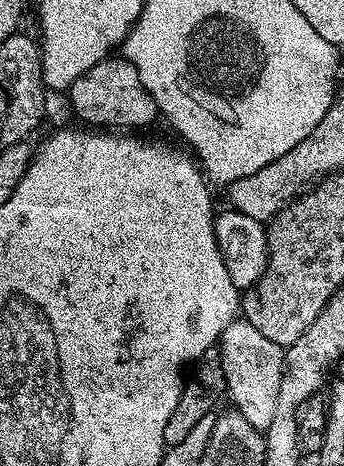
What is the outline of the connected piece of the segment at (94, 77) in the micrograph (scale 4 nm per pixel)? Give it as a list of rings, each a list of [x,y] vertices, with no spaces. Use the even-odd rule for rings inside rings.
[[[111,55],[96,63],[92,71],[84,71],[84,75],[80,75],[80,79],[70,85],[68,96],[75,115],[80,120],[87,121],[90,124],[87,126],[90,127],[117,127],[122,131],[138,131],[141,125],[150,125],[160,117],[156,99],[152,99],[152,95],[148,95],[148,87],[140,83],[136,67],[118,55]]]

